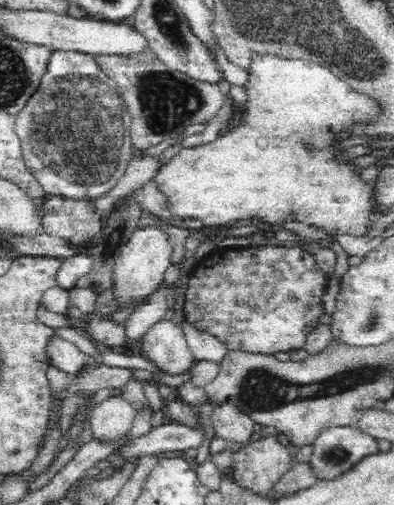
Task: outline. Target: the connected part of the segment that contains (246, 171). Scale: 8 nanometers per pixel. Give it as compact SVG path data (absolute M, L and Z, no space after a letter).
M256 55L248 75L248 86L244 88L247 101L240 125L212 143L183 147L153 175L152 183L166 197L164 207L171 217L200 219L204 226L227 225L238 219L259 219L270 225L296 221L315 225L329 236L366 235L376 219L376 215L371 215L373 182L364 182L357 167L348 160L332 161L330 157L340 153L340 149L332 149L331 145L350 137L346 134L348 125L377 116L374 102L353 91L349 83L335 77L328 69L303 60L268 55L258 58Z

